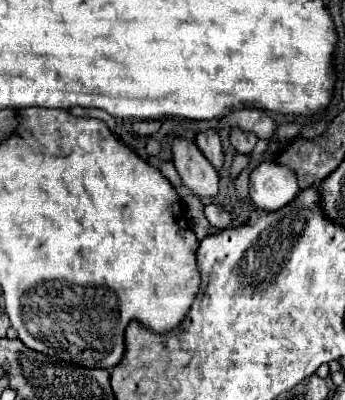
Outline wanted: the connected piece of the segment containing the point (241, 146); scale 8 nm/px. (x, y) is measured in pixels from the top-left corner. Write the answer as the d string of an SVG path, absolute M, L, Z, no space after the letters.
M232 128L230 132L230 142L240 154L250 154L252 148L256 146L256 140L258 138L252 136L252 132L236 132L236 128Z

